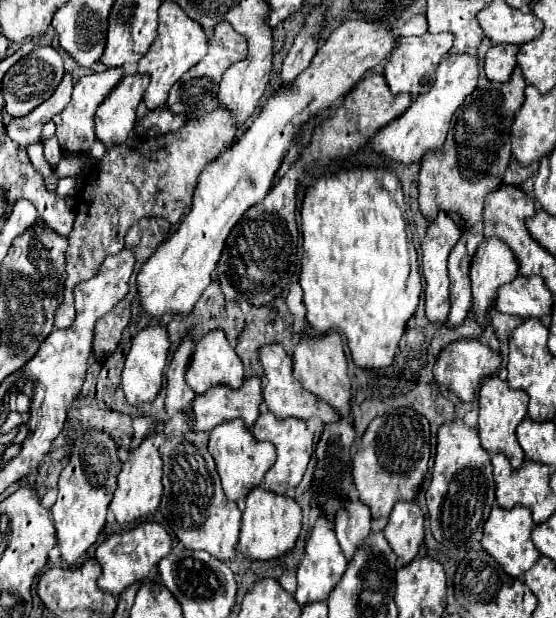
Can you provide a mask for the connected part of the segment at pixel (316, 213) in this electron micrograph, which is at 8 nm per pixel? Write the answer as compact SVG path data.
M362 166L318 178L306 188L300 208L304 240L300 284L304 290L306 320L318 334L340 330L348 340L354 364L360 368L384 368L392 364L398 340L404 334L408 318L414 316L422 292L416 250L408 242L404 214L394 198L400 196L400 180L392 170L376 168L380 166Z

